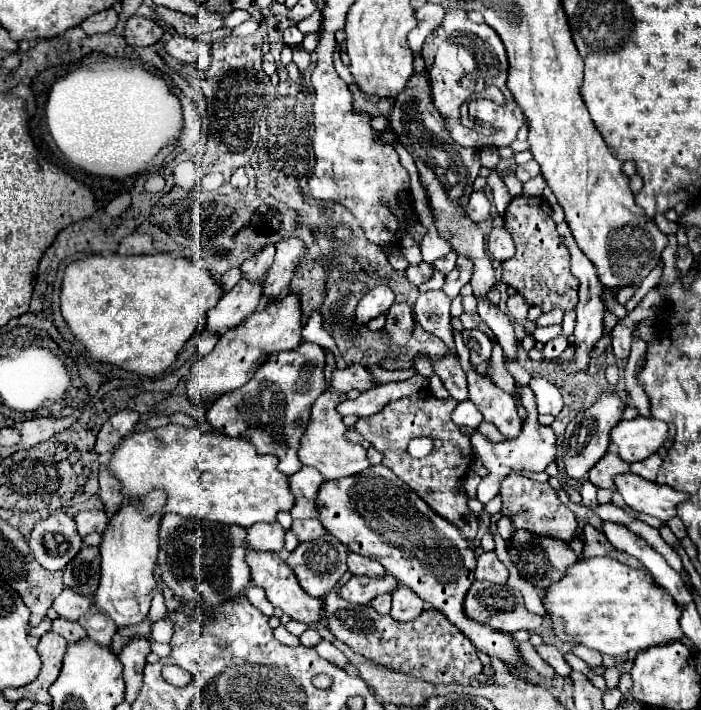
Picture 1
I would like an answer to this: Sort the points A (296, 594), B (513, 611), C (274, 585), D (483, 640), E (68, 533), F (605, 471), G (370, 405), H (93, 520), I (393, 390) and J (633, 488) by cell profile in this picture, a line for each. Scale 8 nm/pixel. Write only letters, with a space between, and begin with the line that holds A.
A C
B
D
E
F
G I
H
J

